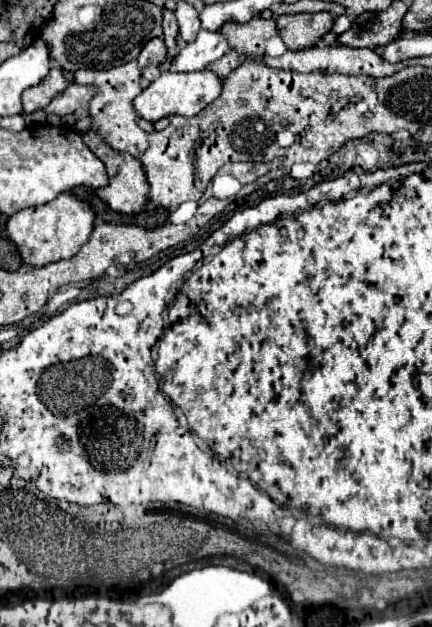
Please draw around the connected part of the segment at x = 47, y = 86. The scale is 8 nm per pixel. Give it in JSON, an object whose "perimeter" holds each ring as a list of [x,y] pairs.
{"perimeter":[[[51,68],[49,74],[37,86],[31,86],[31,88],[27,88],[23,92],[23,108],[25,108],[25,114],[45,108],[67,86],[69,86],[69,80],[65,78],[63,70],[61,68]]]}

